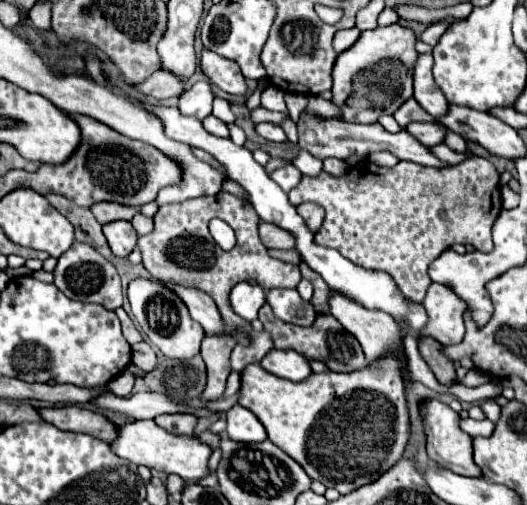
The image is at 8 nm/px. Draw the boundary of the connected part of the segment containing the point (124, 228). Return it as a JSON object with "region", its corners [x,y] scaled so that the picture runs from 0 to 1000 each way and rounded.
{"region":[[[224,436],[197,448],[197,467],[216,507],[243,507],[258,491],[258,455],[247,440]]]}

